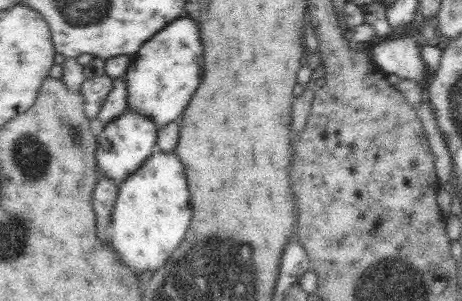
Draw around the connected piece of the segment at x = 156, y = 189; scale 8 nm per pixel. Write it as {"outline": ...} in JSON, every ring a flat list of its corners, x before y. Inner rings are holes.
{"outline":[[157,145,137,172,118,186,112,212,111,233,115,252,135,273,157,271,181,245,191,221,191,199,187,175,174,151,161,151]]}

